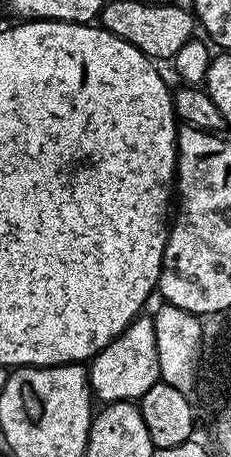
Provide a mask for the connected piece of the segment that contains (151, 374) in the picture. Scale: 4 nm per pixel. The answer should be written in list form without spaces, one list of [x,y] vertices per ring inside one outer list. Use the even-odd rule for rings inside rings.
[[[148,316],[135,318],[102,352],[91,359],[88,380],[92,384],[93,395],[101,398],[101,403],[136,402],[156,382],[161,381],[158,362],[158,347],[155,340],[155,324]]]

